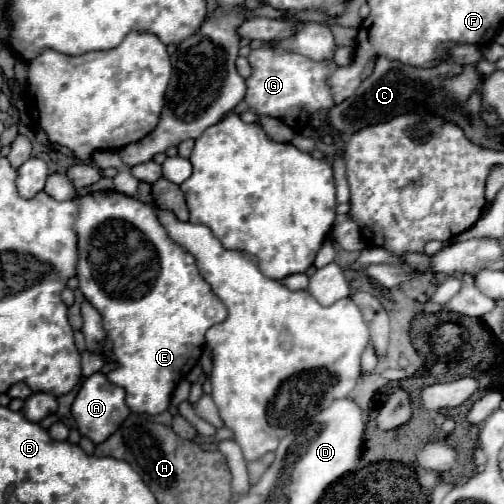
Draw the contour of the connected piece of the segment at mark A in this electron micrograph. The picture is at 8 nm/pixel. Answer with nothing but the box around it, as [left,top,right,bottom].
[72,373,130,443]

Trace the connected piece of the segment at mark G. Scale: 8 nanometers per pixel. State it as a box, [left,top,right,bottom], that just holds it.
[246,41,338,129]

